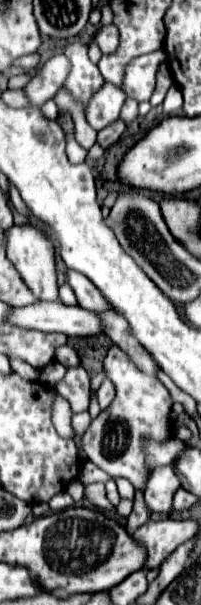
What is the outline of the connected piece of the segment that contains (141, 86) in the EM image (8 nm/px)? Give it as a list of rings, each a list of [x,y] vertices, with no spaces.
[[[160,49],[150,55],[136,57],[126,65],[124,81],[120,85],[120,89],[126,93],[126,99],[136,99],[138,103],[150,99],[156,83],[156,69],[164,61],[164,57],[166,55]]]

